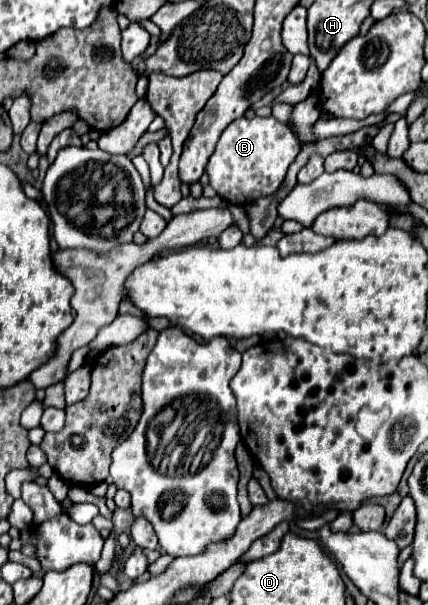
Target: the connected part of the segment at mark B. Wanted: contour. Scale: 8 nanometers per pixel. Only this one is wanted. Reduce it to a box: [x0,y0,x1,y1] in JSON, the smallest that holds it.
[206,116,302,206]

